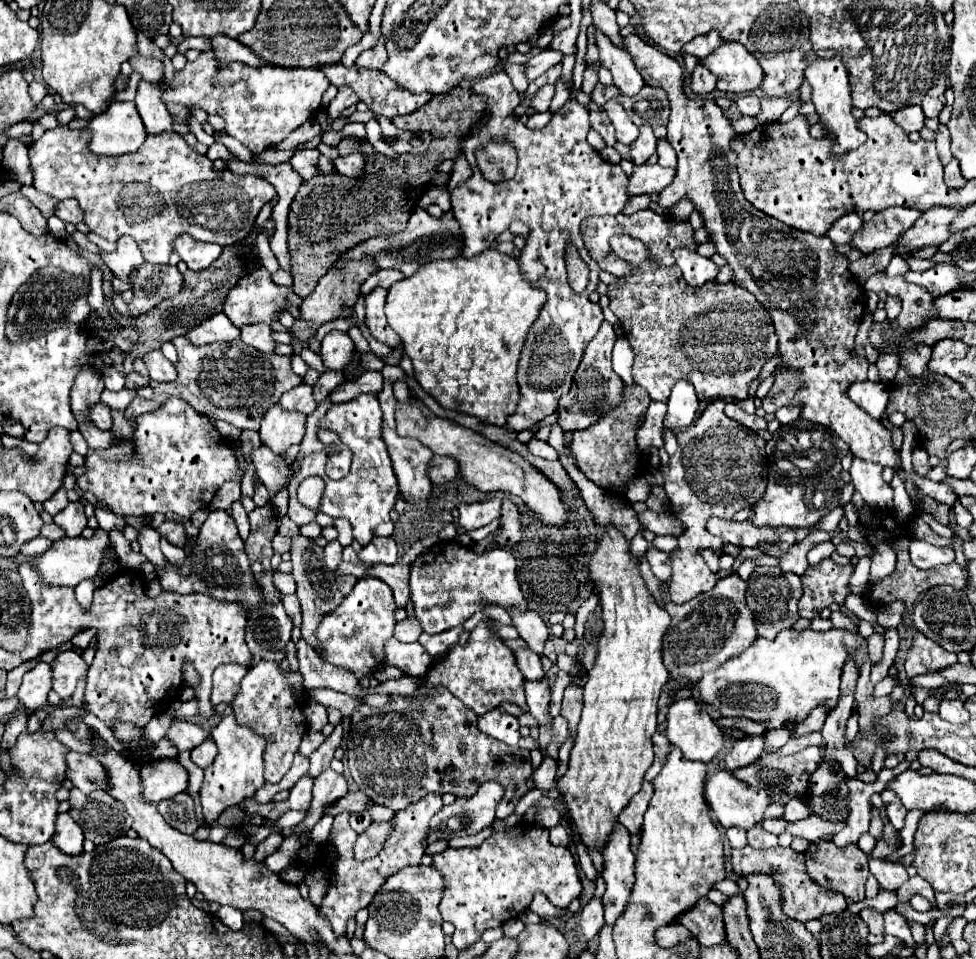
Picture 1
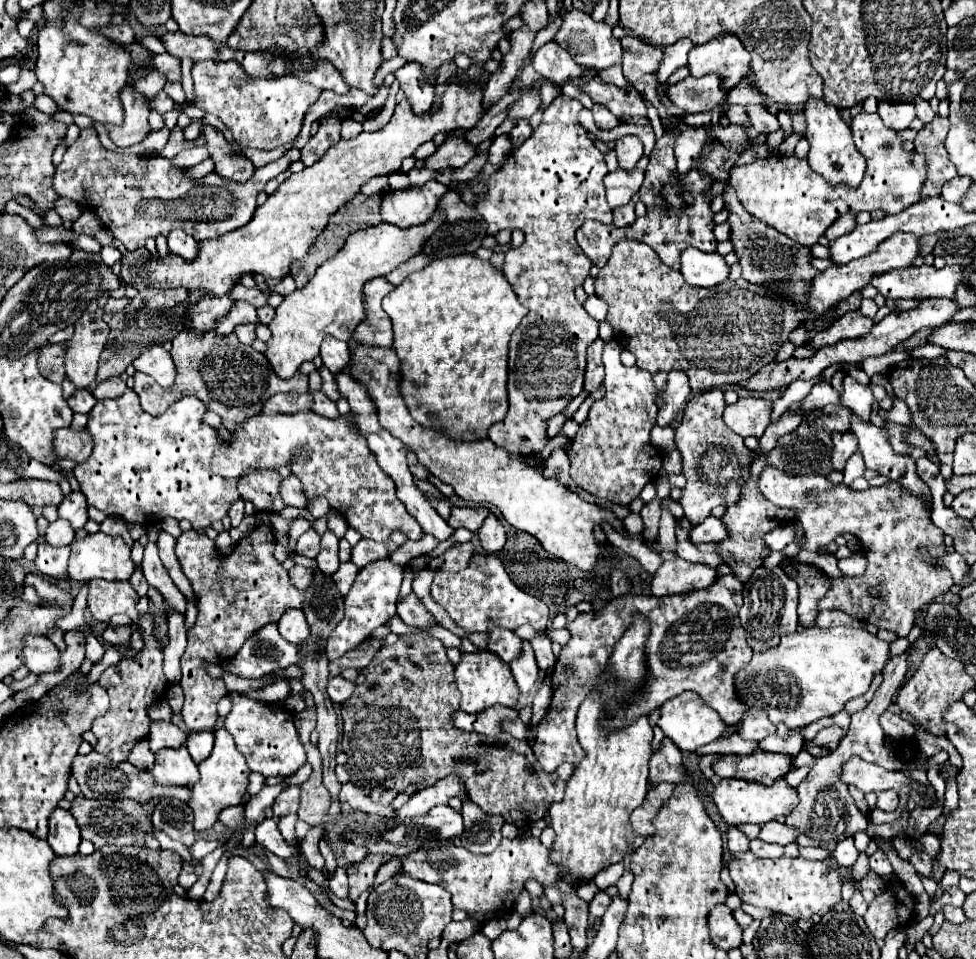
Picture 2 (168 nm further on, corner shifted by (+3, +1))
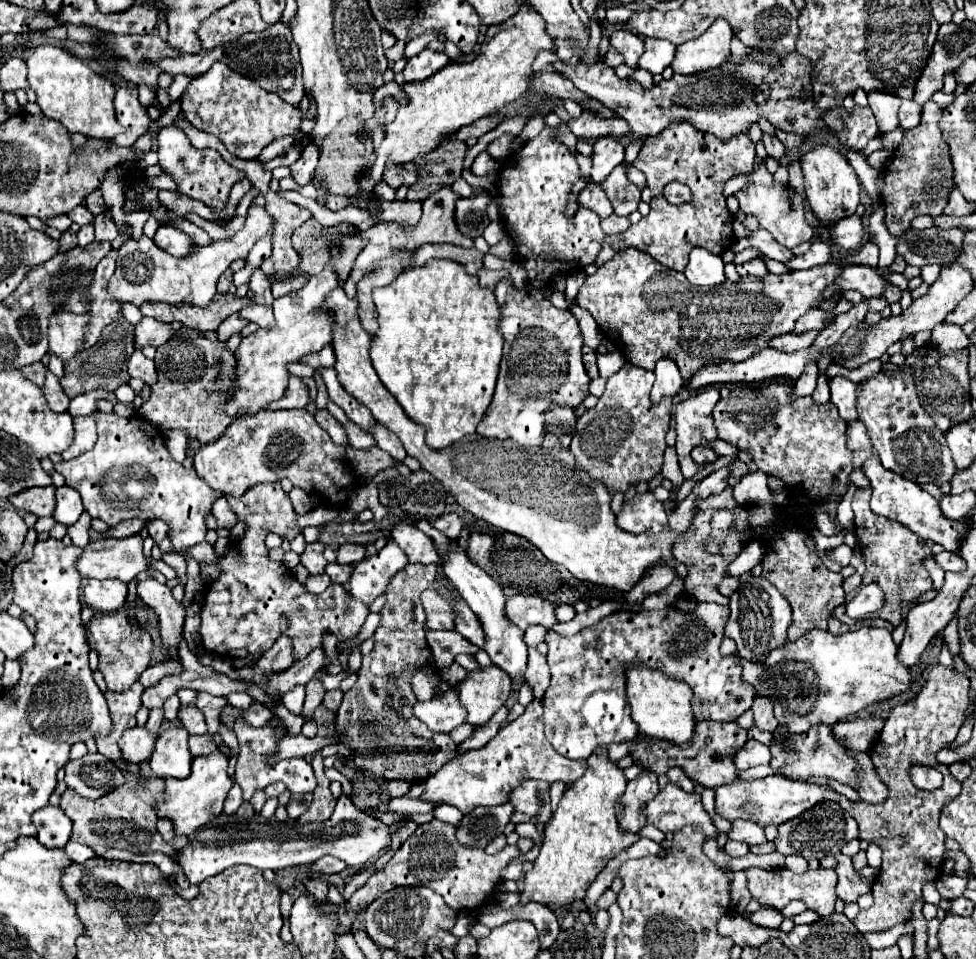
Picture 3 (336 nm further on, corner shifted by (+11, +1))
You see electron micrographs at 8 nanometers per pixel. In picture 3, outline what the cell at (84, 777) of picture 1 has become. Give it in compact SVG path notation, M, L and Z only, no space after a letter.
M88 753L88 755L84 755L82 759L74 759L74 761L70 761L64 769L66 769L66 777L64 777L66 785L68 785L72 791L76 791L78 795L86 797L86 799L100 799L100 797L108 795L110 791L114 791L114 789L118 789L118 787L122 787L122 785L126 783L126 777L124 777L124 773L116 767L116 763L112 763L110 759L106 759L106 757L100 755L100 753Z

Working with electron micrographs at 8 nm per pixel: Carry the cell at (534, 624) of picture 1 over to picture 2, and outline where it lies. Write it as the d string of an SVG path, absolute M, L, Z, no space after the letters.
M538 635L538 637L534 637L534 639L530 641L530 645L532 645L534 653L536 653L538 667L540 667L542 671L550 671L550 669L554 667L554 663L556 663L556 657L554 657L554 653L552 653L550 641L548 641L546 637Z

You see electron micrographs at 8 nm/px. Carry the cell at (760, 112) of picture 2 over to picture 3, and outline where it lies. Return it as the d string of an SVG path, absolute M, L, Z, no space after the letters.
M764 133L762 141L764 141L766 151L768 151L768 155L770 155L770 157L780 159L780 157L786 153L786 149L784 149L784 145L782 145L782 141L780 141L778 137L774 137L774 135L770 135L770 133Z

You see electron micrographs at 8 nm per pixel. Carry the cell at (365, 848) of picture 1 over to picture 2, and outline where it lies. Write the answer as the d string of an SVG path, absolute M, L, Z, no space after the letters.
M352 843L344 845L344 851L342 851L342 857L344 857L344 861L346 861L348 865L354 865L354 863L362 861L366 855L368 855L368 853L366 853L364 847L356 847L356 845L352 845Z

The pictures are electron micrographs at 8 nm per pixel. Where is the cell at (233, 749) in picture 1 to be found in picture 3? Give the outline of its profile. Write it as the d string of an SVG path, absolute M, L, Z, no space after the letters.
M220 751L210 755L194 757L192 773L186 779L166 779L166 801L158 805L158 817L168 817L174 821L176 835L190 835L202 825L208 825L222 813L224 799L232 787L228 777L228 757Z

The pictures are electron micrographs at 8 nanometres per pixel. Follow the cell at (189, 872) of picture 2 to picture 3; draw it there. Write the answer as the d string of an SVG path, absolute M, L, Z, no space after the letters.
M150 777L146 787L134 787L134 783L126 783L126 787L118 787L118 791L112 791L110 795L90 801L80 795L76 795L72 789L66 789L60 799L60 809L72 819L72 841L88 845L96 855L102 855L106 849L126 849L138 855L162 851L168 857L174 857L174 847L164 843L164 839L158 835L154 823L156 823L156 807L154 801L164 801L164 779Z

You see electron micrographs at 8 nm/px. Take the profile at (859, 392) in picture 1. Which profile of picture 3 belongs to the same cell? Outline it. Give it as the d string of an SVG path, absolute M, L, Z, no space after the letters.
M832 377L830 379L830 393L832 393L832 403L838 407L840 415L844 421L856 421L858 411L856 411L856 385L848 381L846 377Z

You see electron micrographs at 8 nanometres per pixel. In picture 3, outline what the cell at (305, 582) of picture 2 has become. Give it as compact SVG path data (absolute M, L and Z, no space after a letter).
M320 573L320 575L308 575L308 579L306 579L306 583L304 583L306 591L316 593L316 595L322 593L328 585L330 585L330 577L328 577L326 573Z

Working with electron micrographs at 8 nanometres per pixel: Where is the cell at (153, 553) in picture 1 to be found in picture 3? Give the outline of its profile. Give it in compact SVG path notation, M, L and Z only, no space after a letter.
M154 579L138 581L138 595L144 605L156 613L164 643L170 647L178 647L184 625L184 605L172 597L168 585L162 585Z

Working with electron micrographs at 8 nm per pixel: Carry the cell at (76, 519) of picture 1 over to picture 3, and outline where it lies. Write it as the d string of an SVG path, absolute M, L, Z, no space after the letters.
M64 485L56 489L56 511L54 511L54 519L66 527L74 525L78 521L78 517L82 515L84 507L82 507L82 499L78 495L78 491L74 491L72 487Z

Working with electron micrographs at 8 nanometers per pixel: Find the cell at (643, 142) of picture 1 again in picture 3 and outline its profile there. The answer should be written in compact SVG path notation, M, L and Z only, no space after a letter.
M602 137L594 143L592 155L592 171L590 177L594 183L602 183L612 169L624 161L624 145L614 137Z

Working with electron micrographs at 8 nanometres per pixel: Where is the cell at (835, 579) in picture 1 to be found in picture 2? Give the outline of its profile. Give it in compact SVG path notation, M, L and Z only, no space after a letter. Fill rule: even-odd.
M766 465L758 477L758 489L774 505L798 511L798 521L805 531L805 543L802 549L816 553L820 547L828 546L831 541L843 533L852 533L862 541L862 547L864 547L864 553L868 559L868 567L866 567L864 575L830 579L832 587L828 591L828 595L820 601L820 605L818 605L820 611L838 609L838 611L844 611L850 617L856 617L856 619L870 623L878 629L888 629L888 631L894 631L898 637L906 637L914 625L916 611L924 603L930 603L934 597L950 591L950 587L954 585L948 569L934 565L934 563L926 563L920 557L920 547L927 548L929 552L945 550L944 533L930 521L930 511L926 509L926 505L922 505L918 501L918 497L902 491L902 487L898 487L896 483L886 483L882 487L868 487L866 491L850 491L846 485L832 485L828 479L824 479L820 475L808 475L808 477L806 475L788 475L786 471ZM868 587L878 587L880 599L872 599L868 595Z

